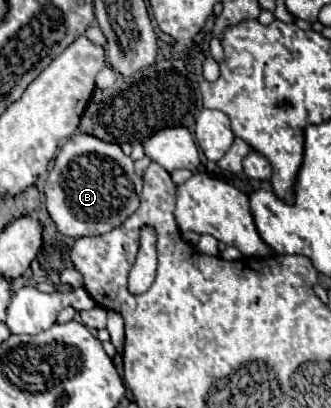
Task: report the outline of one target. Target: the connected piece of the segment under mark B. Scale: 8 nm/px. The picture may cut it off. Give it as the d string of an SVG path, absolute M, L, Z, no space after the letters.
M74 133L58 151L54 169L50 171L44 195L46 195L46 209L50 219L56 223L58 231L68 237L84 237L84 235L104 235L114 227L120 227L140 205L140 191L142 191L142 177L134 173L132 159L122 153L120 145L106 143L86 133Z

